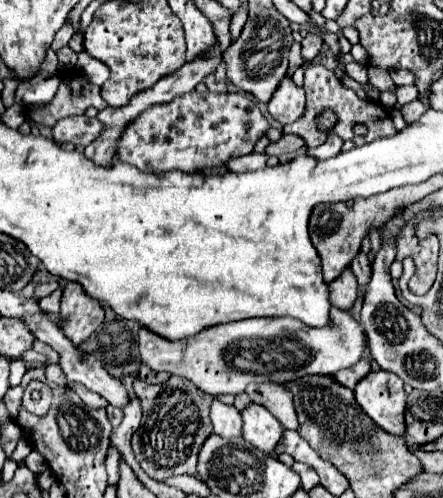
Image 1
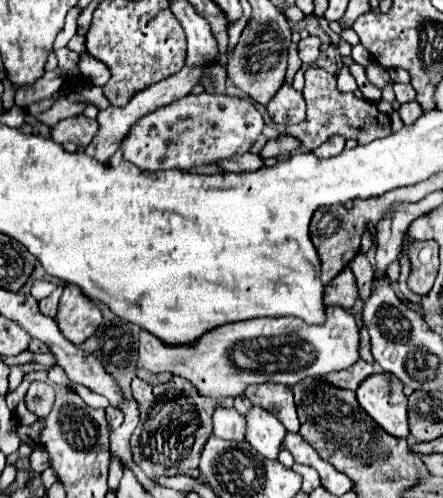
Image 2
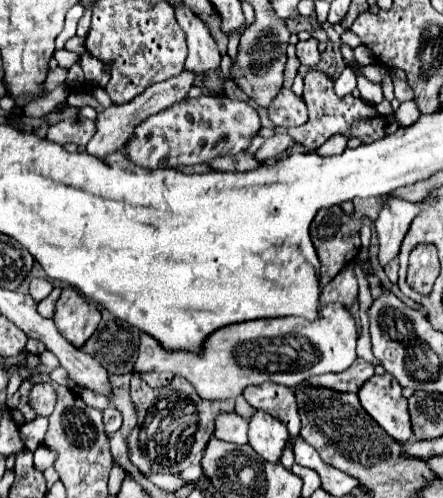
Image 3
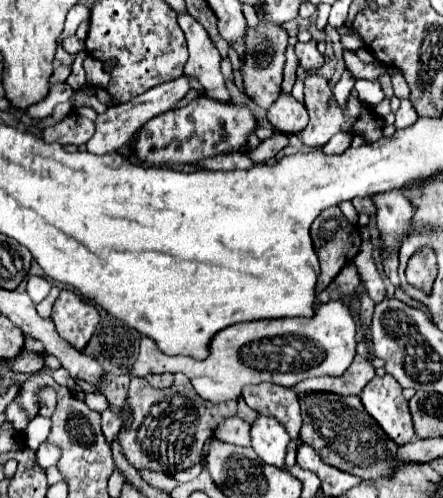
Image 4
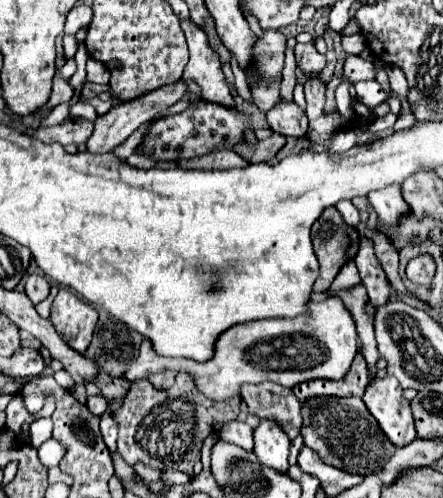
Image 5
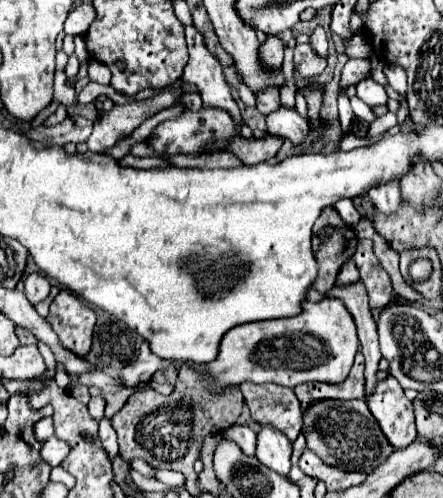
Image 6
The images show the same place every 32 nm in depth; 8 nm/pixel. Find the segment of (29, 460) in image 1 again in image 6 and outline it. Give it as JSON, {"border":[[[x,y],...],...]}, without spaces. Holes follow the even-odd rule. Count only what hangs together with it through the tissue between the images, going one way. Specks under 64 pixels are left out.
{"border":[[[56,436],[50,437],[40,452],[42,459],[51,467],[59,466],[69,453],[69,445]]]}

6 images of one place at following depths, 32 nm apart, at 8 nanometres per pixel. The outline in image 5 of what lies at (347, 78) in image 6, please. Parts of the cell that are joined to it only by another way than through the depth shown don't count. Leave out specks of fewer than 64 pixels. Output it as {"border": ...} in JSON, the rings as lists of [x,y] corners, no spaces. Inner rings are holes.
{"border":[[[348,56],[346,64],[344,64],[342,80],[348,80],[352,84],[356,84],[360,80],[372,80],[380,69],[383,69],[383,65],[373,64],[364,58],[358,58],[358,56]]]}

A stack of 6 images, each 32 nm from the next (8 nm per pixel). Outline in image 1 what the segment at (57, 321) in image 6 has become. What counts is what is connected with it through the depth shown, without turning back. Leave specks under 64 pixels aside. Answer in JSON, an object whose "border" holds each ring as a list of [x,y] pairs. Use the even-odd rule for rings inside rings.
{"border":[[[68,282],[60,302],[60,320],[64,336],[74,344],[82,344],[102,324],[104,310],[76,282]]]}

